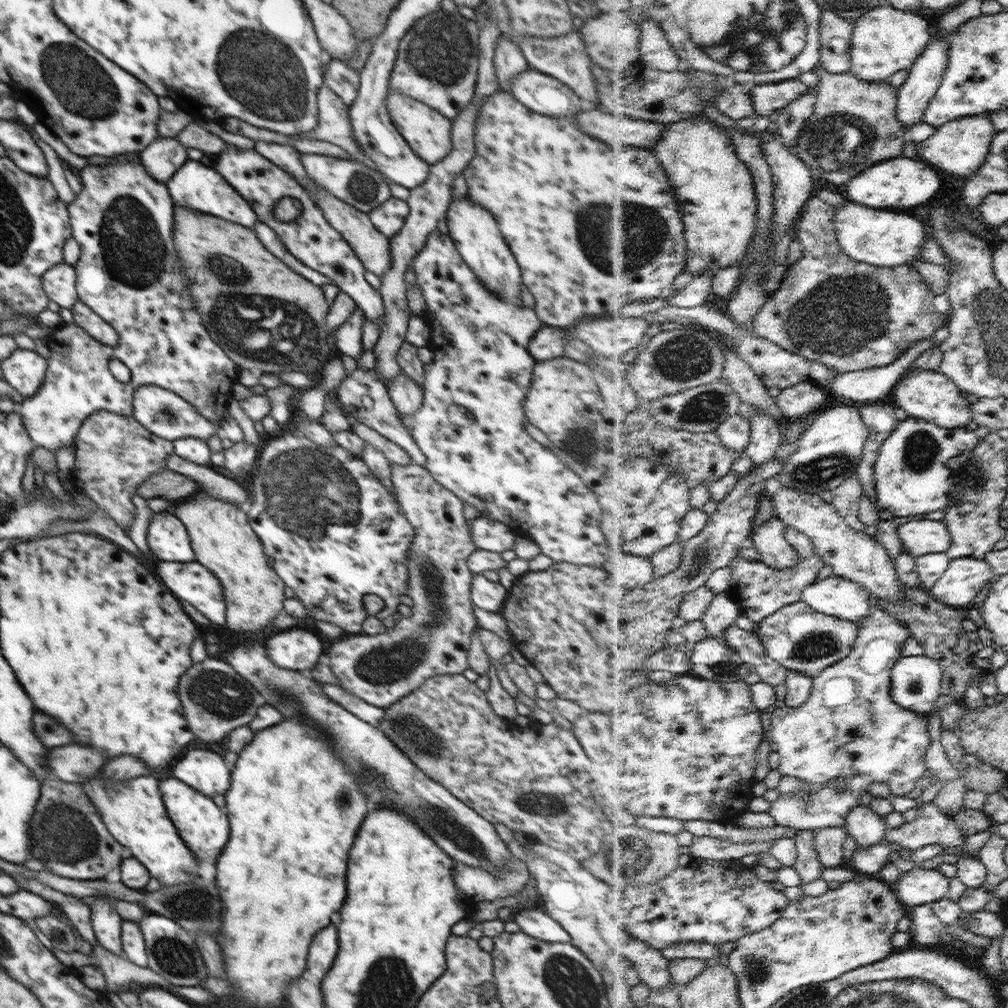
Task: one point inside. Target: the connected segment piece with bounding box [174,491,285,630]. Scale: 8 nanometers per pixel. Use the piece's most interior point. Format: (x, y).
(222, 539)

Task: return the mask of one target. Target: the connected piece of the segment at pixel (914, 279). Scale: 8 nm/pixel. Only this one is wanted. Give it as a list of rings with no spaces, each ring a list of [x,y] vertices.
[[[812,197],[807,206],[803,210],[803,215],[800,221],[800,230],[797,238],[802,241],[804,245],[804,258],[800,262],[796,262],[794,266],[790,267],[787,272],[782,287],[770,296],[770,301],[763,308],[763,312],[759,314],[756,321],[755,332],[772,342],[777,342],[780,346],[783,346],[786,350],[790,350],[795,354],[800,354],[810,361],[818,361],[822,365],[832,367],[834,371],[838,373],[857,372],[858,370],[867,370],[874,367],[890,366],[894,362],[898,361],[913,345],[921,340],[928,340],[944,326],[948,326],[949,319],[936,308],[936,294],[932,293],[930,286],[926,286],[922,274],[914,268],[914,266],[898,266],[898,267],[880,267],[873,266],[866,262],[859,262],[848,256],[846,251],[843,250],[843,246],[838,238],[838,232],[836,232],[836,217],[838,217],[839,210],[836,206],[828,204],[826,200],[822,198]]]

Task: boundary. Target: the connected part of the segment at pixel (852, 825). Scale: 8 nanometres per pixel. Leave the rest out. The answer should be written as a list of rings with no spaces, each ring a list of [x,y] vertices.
[[[858,805],[850,814],[846,828],[849,835],[858,841],[859,848],[868,849],[880,845],[886,840],[892,827],[876,809],[869,806]]]

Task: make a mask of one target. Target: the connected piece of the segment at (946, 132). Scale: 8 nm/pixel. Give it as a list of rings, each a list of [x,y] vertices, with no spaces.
[[[990,115],[964,116],[938,127],[929,139],[919,142],[918,154],[940,169],[971,178],[987,164],[996,132],[996,125]]]

